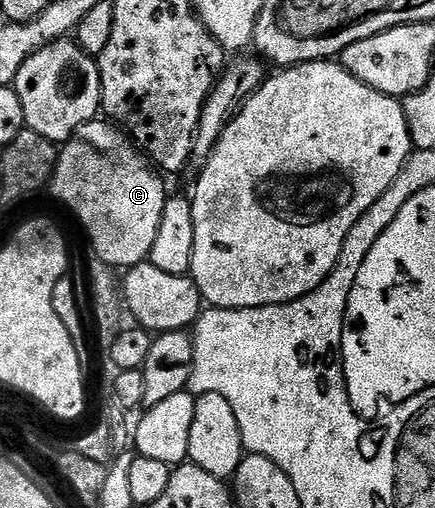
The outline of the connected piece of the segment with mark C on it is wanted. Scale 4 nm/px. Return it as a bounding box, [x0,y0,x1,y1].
[49,118,169,270]

